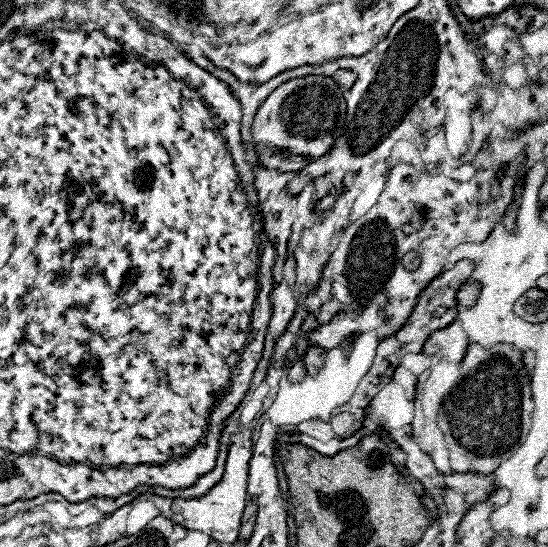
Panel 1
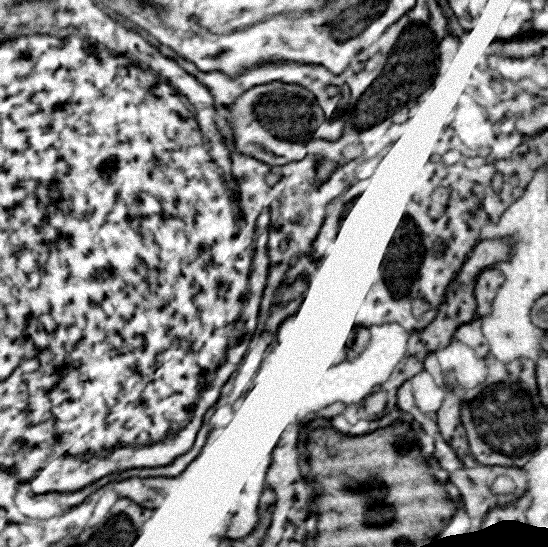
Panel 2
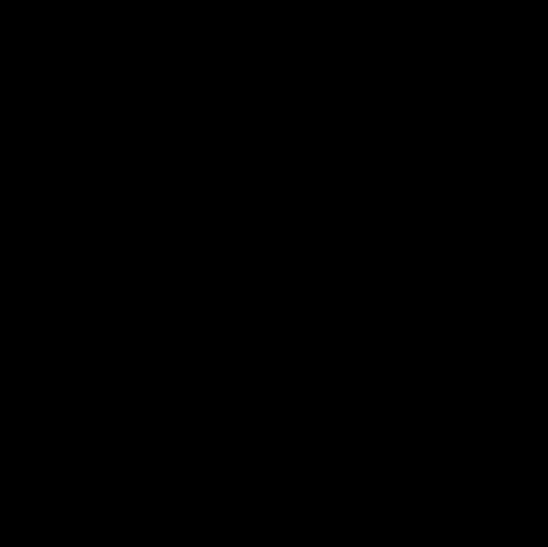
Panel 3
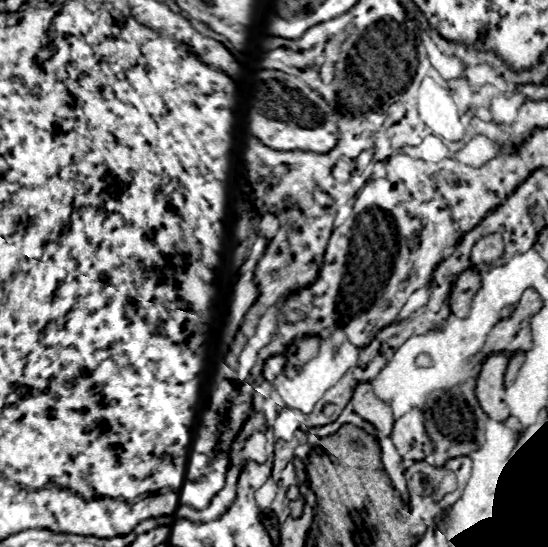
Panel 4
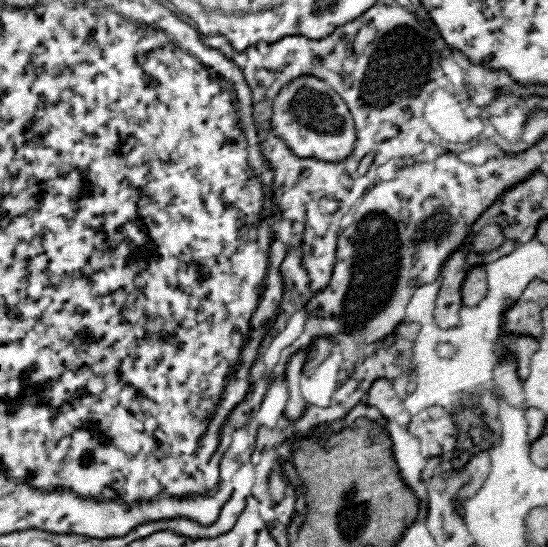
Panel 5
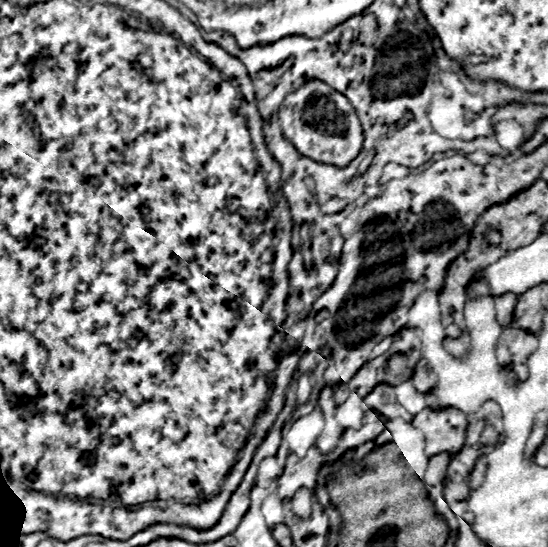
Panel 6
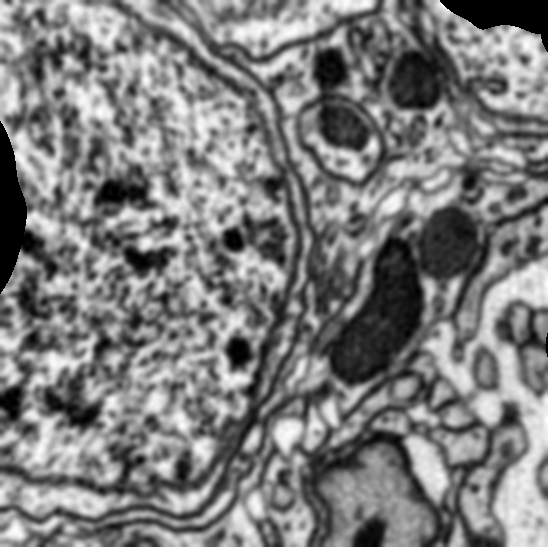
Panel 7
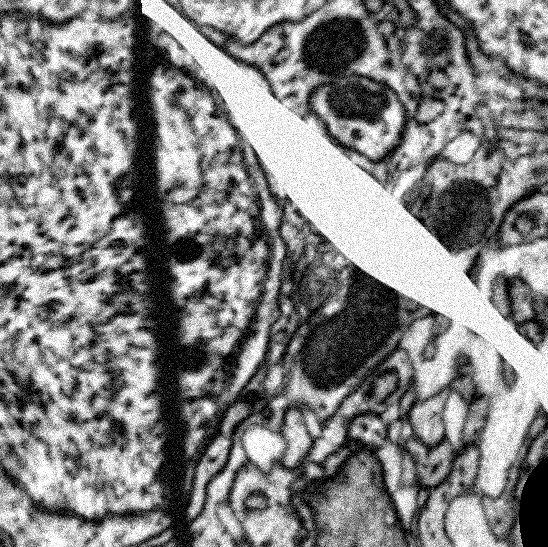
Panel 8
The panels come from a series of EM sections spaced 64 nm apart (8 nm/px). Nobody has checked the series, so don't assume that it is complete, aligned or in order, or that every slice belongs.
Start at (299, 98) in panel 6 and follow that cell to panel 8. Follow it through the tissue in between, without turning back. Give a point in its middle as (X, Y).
(363, 115)

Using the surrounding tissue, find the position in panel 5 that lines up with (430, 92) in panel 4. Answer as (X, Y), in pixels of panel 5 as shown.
(438, 96)

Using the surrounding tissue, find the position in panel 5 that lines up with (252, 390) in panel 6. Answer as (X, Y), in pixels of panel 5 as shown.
(224, 368)

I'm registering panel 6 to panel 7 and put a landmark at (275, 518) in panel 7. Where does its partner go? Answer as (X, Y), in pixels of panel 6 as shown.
(293, 527)

